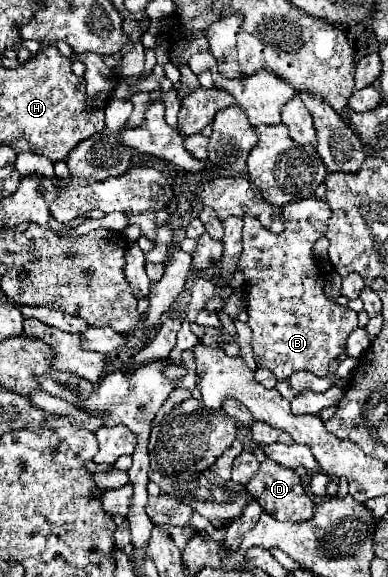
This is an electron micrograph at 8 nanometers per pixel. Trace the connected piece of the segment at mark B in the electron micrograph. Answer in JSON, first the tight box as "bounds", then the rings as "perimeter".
{"bounds":[237,197,357,381],"perimeter":[[[315,197],[291,201],[283,207],[283,219],[285,231],[275,235],[257,217],[243,217],[243,251],[237,271],[245,277],[247,323],[253,329],[255,363],[269,369],[277,381],[285,381],[297,371],[325,377],[329,361],[345,351],[349,333],[357,329],[357,313],[325,295],[325,269],[313,255],[315,241],[327,233],[329,205]]]}

